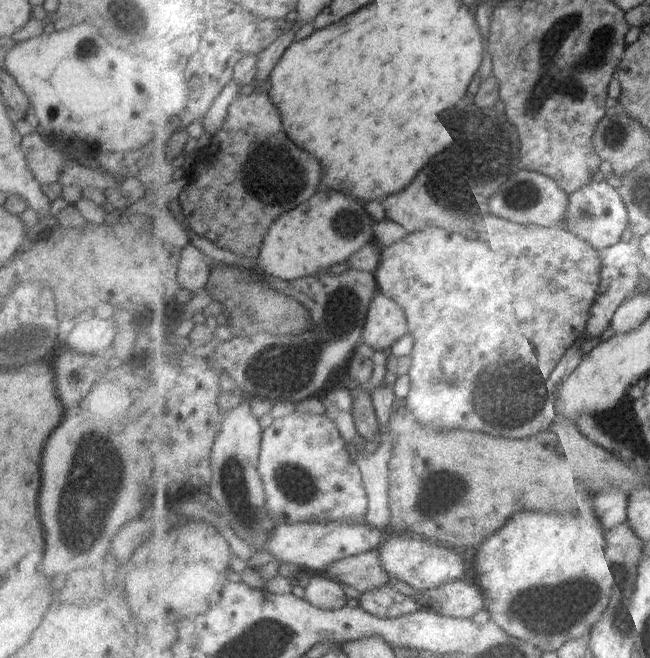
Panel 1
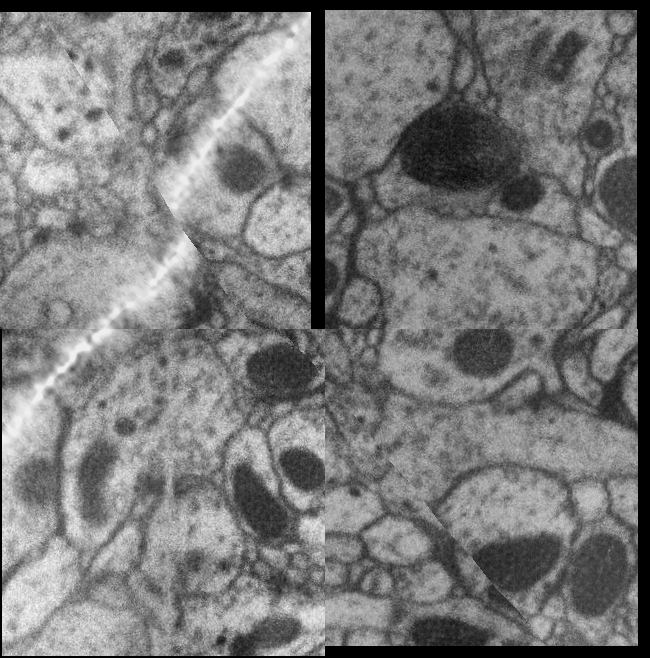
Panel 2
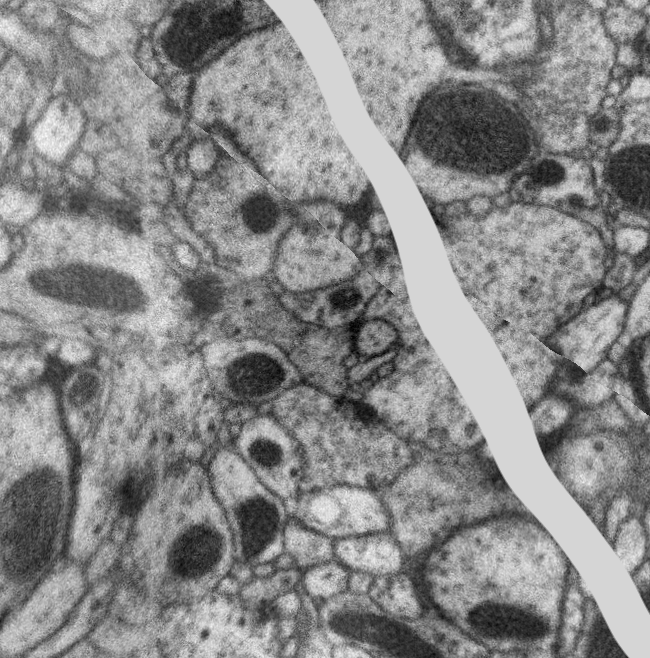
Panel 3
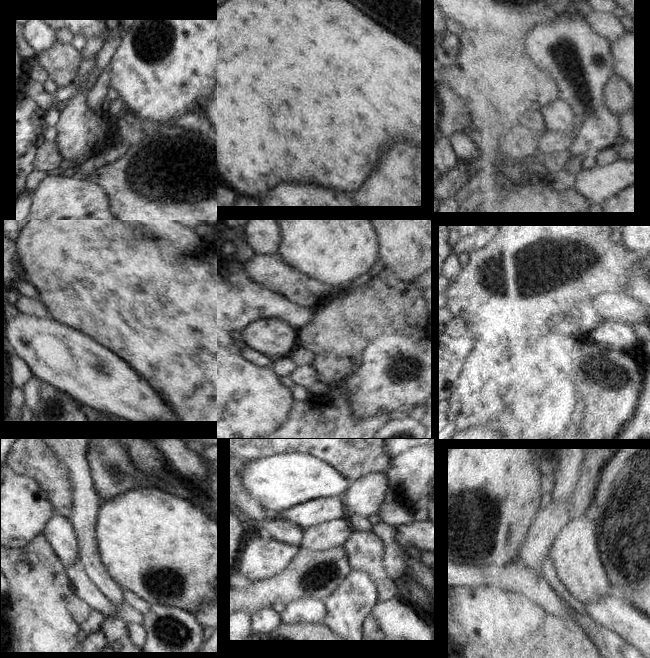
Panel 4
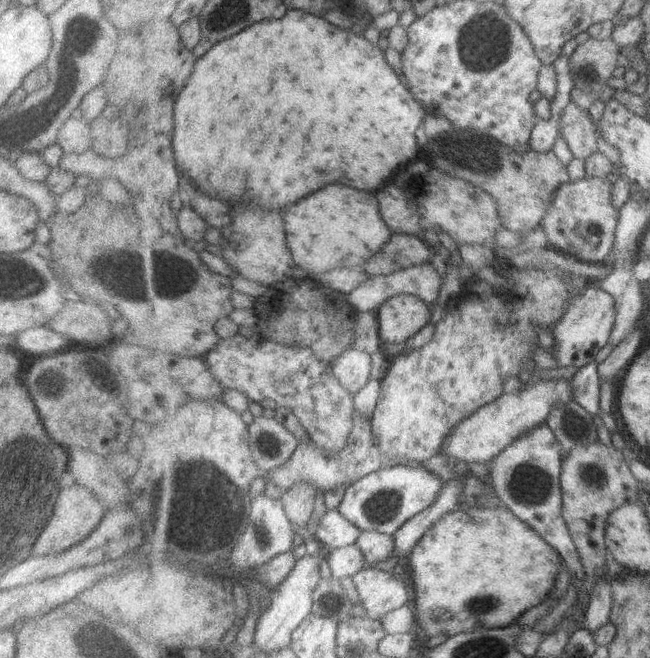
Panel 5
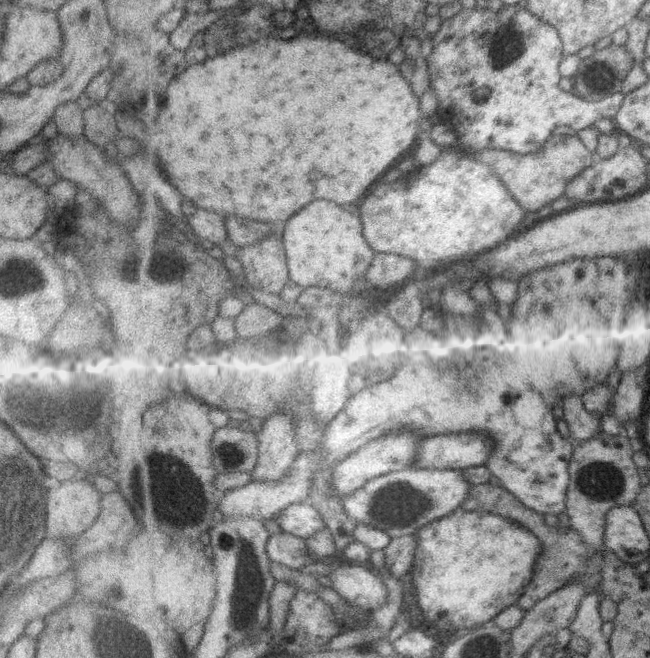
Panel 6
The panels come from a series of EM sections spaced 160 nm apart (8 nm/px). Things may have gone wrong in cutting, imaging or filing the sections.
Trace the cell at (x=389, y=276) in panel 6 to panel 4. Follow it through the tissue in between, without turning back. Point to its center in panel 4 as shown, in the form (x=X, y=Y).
(x=265, y=270)

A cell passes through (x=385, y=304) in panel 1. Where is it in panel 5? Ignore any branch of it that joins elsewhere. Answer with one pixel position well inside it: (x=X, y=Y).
(x=401, y=318)

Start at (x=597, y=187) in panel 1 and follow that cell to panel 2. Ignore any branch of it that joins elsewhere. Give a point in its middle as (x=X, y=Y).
(x=596, y=230)

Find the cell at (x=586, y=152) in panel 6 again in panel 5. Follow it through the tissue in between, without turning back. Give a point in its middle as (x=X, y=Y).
(x=520, y=186)

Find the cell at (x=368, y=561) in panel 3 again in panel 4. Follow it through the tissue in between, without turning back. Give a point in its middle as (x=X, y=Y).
(x=308, y=513)

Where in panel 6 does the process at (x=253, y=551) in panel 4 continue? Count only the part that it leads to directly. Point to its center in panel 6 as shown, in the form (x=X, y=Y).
(x=360, y=584)

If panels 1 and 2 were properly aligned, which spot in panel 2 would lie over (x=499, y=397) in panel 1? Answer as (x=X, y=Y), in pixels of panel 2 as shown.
(x=475, y=350)

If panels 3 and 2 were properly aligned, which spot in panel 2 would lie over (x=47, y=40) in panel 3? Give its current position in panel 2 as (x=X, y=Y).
(x=44, y=79)

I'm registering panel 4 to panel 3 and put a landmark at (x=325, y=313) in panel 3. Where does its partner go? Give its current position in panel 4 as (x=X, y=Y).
(x=331, y=302)

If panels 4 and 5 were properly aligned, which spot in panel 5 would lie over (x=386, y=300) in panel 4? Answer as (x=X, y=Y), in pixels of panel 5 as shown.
(x=284, y=298)

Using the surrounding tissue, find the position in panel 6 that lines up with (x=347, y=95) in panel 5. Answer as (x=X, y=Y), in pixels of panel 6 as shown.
(x=360, y=107)

